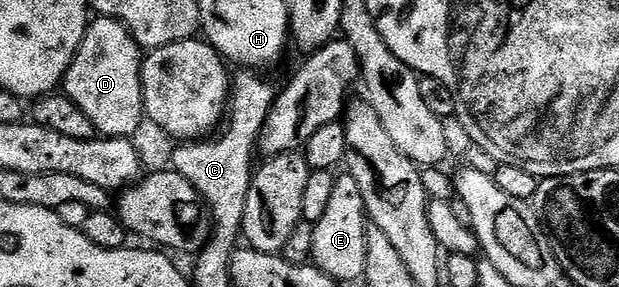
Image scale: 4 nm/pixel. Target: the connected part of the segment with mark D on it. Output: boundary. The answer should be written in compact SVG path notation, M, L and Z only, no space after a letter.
M98 16L86 25L84 42L80 42L80 50L66 72L64 92L84 114L88 114L88 118L92 118L95 133L106 138L130 138L144 124L143 59L143 49L118 20Z

